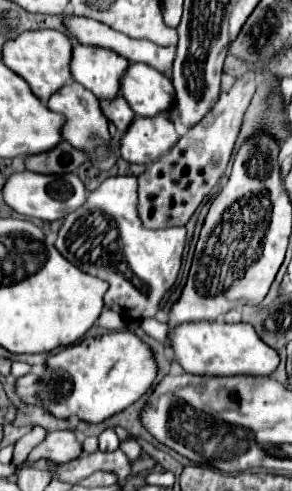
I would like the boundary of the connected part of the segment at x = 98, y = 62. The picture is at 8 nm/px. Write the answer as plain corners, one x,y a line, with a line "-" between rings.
74,45
70,73
72,79
92,91
98,99
112,99
118,95
118,77
130,65
118,53
94,45

